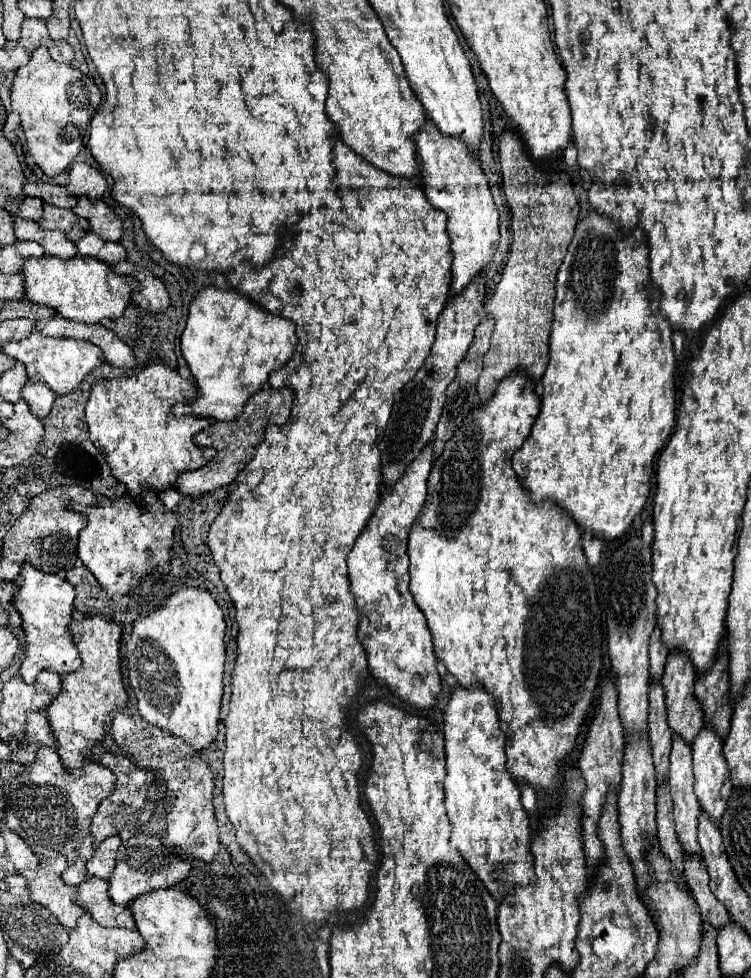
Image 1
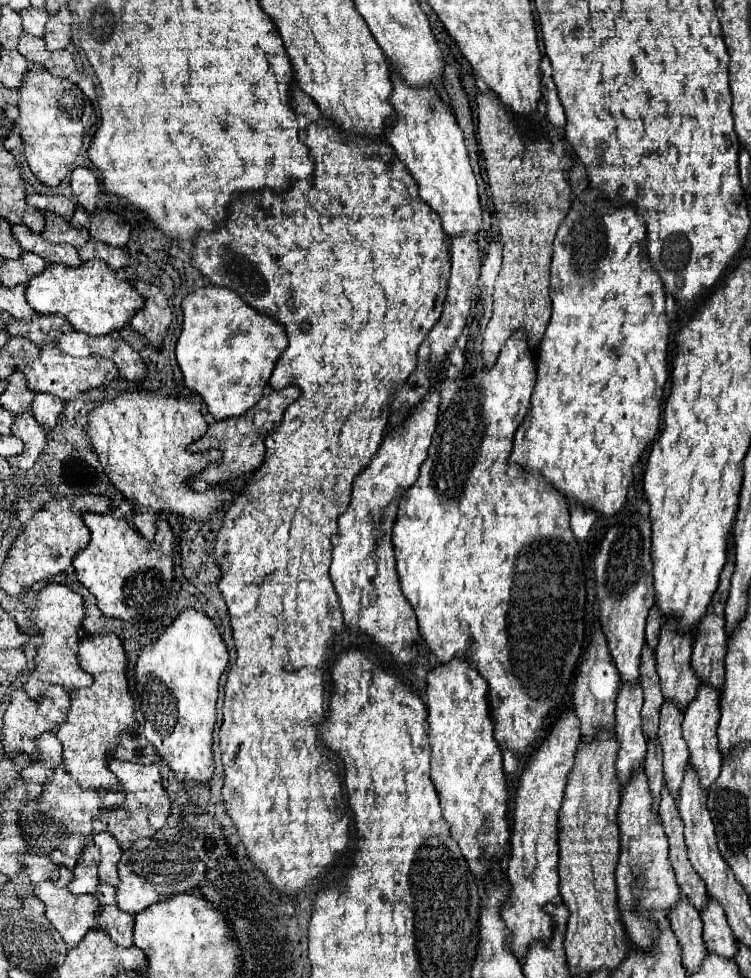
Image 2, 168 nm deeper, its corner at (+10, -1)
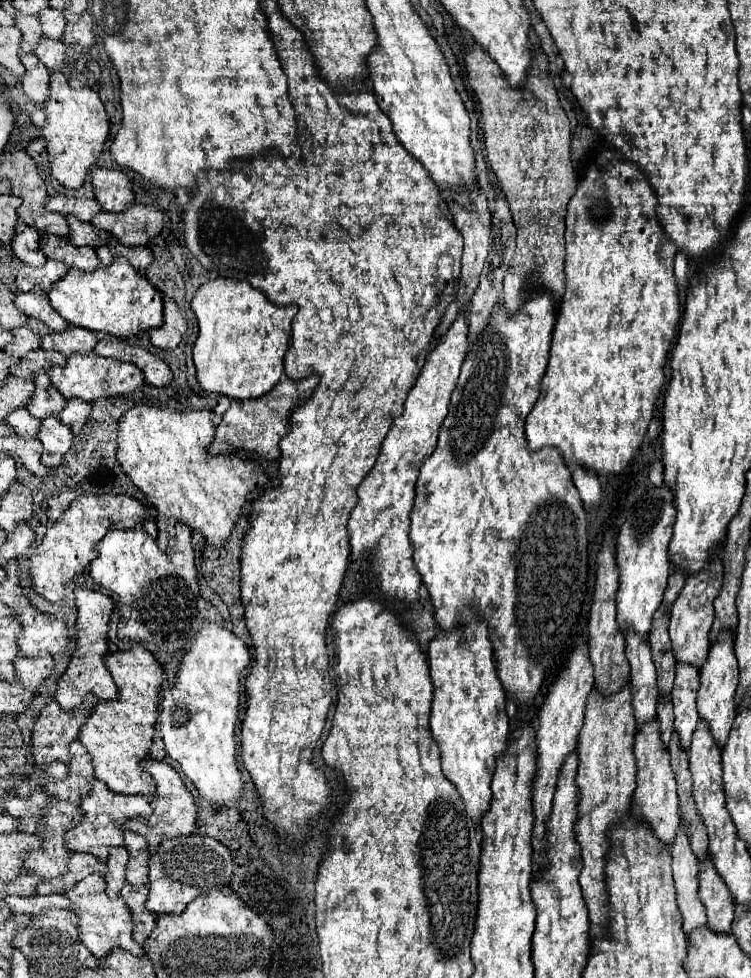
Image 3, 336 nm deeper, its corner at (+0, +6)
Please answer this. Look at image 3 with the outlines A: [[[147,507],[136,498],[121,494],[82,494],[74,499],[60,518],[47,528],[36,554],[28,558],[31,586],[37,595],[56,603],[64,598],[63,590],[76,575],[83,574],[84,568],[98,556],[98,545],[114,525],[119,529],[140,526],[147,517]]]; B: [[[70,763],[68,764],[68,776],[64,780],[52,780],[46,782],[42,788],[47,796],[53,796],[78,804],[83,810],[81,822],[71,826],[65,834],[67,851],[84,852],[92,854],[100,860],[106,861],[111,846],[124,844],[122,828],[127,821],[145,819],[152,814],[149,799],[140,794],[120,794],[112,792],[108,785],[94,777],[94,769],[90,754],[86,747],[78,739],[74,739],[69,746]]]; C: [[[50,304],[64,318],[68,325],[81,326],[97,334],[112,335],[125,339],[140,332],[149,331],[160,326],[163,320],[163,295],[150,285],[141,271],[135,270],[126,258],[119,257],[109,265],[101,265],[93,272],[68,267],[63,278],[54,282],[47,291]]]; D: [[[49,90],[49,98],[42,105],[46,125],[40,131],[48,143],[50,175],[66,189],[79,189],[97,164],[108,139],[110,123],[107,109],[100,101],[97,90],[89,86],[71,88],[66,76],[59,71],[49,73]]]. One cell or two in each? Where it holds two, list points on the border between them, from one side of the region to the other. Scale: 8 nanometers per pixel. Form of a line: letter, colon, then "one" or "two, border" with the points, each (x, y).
A: one
B: two, border (95, 777), (89, 782), (89, 789), (77, 801), (78, 803)
C: one
D: one

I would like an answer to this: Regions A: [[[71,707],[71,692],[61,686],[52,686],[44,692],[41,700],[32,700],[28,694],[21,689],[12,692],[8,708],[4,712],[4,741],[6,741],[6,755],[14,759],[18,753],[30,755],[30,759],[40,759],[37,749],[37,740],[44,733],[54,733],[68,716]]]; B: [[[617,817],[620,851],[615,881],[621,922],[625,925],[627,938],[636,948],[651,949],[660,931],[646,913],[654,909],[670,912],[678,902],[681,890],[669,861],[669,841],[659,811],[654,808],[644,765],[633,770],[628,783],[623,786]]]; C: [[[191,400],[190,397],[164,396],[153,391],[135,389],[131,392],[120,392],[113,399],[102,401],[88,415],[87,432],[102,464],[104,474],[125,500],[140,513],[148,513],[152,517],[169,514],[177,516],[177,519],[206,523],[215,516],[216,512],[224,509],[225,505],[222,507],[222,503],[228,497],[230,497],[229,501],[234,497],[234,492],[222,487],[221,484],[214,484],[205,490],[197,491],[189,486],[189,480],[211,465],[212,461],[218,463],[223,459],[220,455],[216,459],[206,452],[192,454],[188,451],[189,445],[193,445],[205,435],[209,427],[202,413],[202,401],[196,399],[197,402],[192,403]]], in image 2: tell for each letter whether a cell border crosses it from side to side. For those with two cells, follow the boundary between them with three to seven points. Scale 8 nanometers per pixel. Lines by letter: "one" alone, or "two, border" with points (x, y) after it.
A: one
B: one
C: one

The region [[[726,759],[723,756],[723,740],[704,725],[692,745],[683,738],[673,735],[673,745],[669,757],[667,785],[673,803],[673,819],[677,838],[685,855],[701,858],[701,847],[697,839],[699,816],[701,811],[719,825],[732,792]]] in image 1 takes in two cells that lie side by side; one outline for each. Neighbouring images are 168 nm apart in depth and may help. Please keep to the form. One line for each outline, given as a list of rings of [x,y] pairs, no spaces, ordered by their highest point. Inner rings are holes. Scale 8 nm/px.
[[[704,725],[702,730],[698,733],[698,736],[696,736],[691,747],[694,795],[698,797],[698,803],[700,803],[701,811],[705,812],[712,822],[719,825],[722,815],[726,812],[728,800],[733,789],[729,779],[730,774],[726,759],[723,756],[723,740],[719,739],[719,737],[715,735],[714,731],[711,731],[709,727]]]
[[[673,735],[673,745],[669,757],[669,772],[667,776],[667,785],[673,803],[673,819],[677,838],[684,849],[685,855],[692,858],[701,858],[701,847],[697,839],[699,816],[701,806],[698,803],[698,797],[694,795],[694,776],[692,762],[692,747],[684,742],[683,738]]]

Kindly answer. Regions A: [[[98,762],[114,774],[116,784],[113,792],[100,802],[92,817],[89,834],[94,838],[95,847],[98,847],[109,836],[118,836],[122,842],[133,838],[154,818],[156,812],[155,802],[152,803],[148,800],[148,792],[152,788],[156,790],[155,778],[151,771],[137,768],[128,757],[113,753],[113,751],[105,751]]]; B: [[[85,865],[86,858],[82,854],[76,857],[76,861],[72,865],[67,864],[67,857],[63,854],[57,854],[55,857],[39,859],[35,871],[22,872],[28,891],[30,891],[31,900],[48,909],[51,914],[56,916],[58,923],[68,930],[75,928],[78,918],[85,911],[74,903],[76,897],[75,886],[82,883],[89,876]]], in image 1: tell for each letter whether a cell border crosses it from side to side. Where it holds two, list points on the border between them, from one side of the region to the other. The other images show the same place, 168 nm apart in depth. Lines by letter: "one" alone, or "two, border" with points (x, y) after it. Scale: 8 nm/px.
A: one
B: two, border (68, 864), (60, 876), (68, 885), (74, 887)

